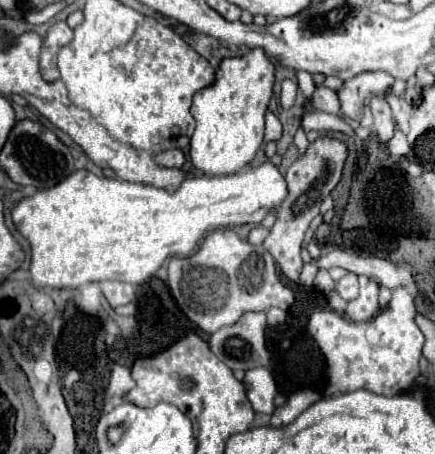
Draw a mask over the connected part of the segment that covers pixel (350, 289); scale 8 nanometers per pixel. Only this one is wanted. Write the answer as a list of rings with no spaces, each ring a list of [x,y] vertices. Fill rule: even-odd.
[[[354,273],[342,277],[342,279],[336,283],[336,289],[338,289],[338,293],[340,293],[342,299],[346,299],[346,301],[356,299],[356,297],[358,297],[358,277],[356,277]]]

